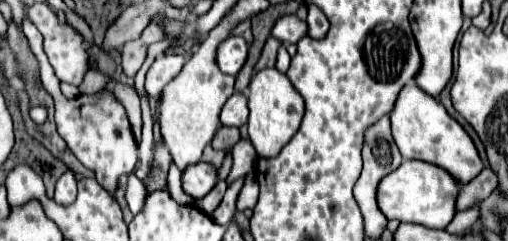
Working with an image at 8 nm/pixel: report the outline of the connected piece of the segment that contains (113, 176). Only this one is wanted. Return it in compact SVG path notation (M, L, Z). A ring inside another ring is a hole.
M27 17L23 21L23 33L29 41L29 47L31 47L33 55L39 61L41 83L55 99L55 121L57 121L59 135L67 141L73 155L87 169L93 169L95 179L99 181L99 185L103 185L103 189L113 195L117 191L117 183L119 183L121 175L129 175L139 161L137 141L133 137L125 107L117 101L117 97L113 97L111 89L101 89L99 93L93 93L93 95L79 95L73 101L63 97L61 91L59 91L59 79L55 77L53 67L49 65L47 55L43 51L43 37L37 31L37 27L27 21Z

